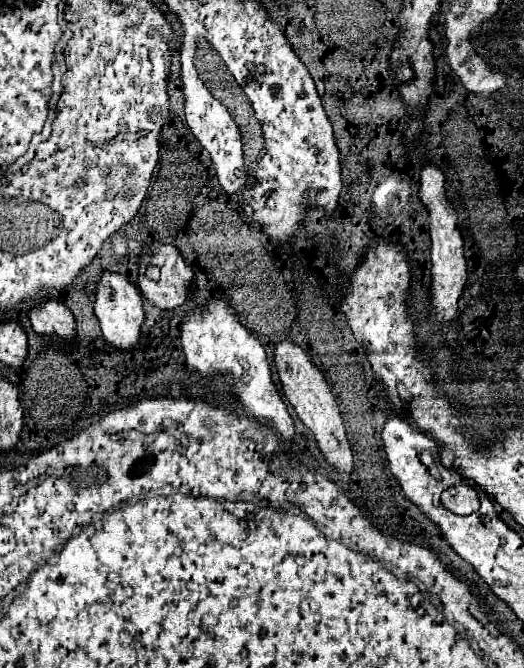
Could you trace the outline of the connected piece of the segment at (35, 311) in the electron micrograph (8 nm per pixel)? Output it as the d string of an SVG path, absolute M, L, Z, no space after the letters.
M46 299L44 303L32 307L28 311L28 319L32 329L40 335L58 335L64 341L72 341L74 335L74 317L70 309L60 299Z

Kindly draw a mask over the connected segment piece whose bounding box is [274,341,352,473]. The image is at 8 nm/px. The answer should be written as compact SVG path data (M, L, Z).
M282 341L282 343L276 345L274 365L276 365L276 371L278 371L278 377L280 377L282 391L284 391L286 399L292 403L292 407L296 409L302 423L314 433L322 455L338 471L350 473L352 471L352 449L350 449L350 443L348 443L348 437L346 437L340 407L334 401L334 395L332 395L330 385L326 383L322 371L312 363L310 355L292 341Z

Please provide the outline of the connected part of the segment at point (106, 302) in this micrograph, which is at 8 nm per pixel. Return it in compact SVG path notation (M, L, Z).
M102 271L98 283L96 283L96 301L94 301L94 313L100 321L100 329L104 339L114 345L118 351L132 351L138 347L140 341L140 327L144 323L144 309L142 309L142 295L138 287L120 273L114 271Z

